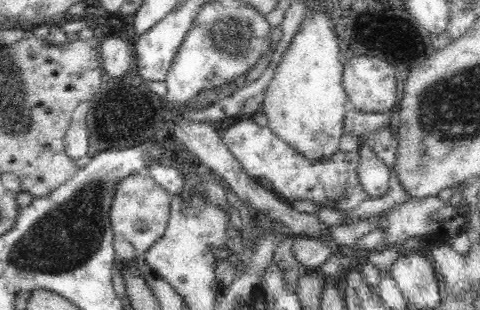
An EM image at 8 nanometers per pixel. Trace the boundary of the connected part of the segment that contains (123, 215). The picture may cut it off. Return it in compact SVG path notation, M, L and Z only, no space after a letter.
M135 173L123 179L115 189L111 201L111 227L113 235L122 235L125 241L131 242L137 255L145 253L165 234L170 217L171 194L159 186L150 175Z

